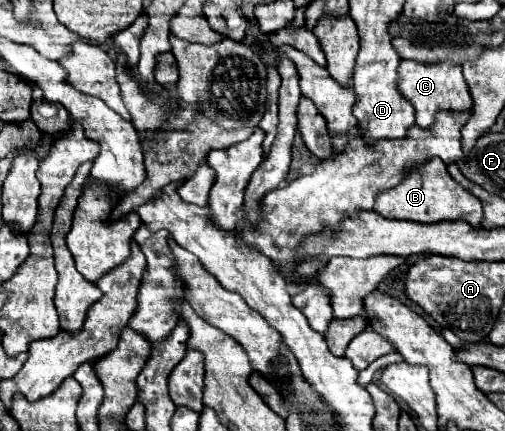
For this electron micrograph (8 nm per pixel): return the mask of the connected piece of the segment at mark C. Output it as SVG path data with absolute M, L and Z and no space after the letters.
M404 59L400 63L400 93L414 105L416 109L416 123L420 127L430 127L434 123L434 117L442 109L450 111L466 111L472 107L472 97L468 91L468 85L462 75L462 65L454 65L452 61L444 61L438 65L422 65L418 61Z

